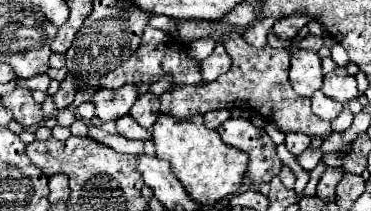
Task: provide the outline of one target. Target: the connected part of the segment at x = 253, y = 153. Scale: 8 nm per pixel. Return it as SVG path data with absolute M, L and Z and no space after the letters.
M230 118L218 128L218 134L224 144L240 148L248 154L250 166L246 170L246 178L250 188L258 190L262 182L270 182L280 172L282 160L276 154L276 144L262 128L254 126L250 120Z

